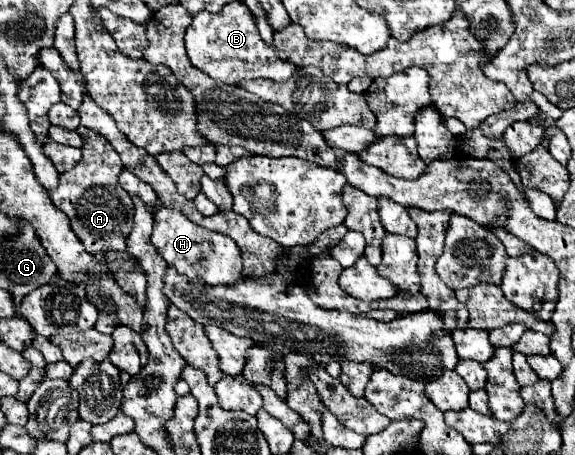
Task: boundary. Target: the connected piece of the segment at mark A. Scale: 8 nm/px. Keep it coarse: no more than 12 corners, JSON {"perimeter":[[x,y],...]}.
{"perimeter":[[79,126],[81,162],[49,192],[89,254],[125,250],[133,200],[113,146]]}

